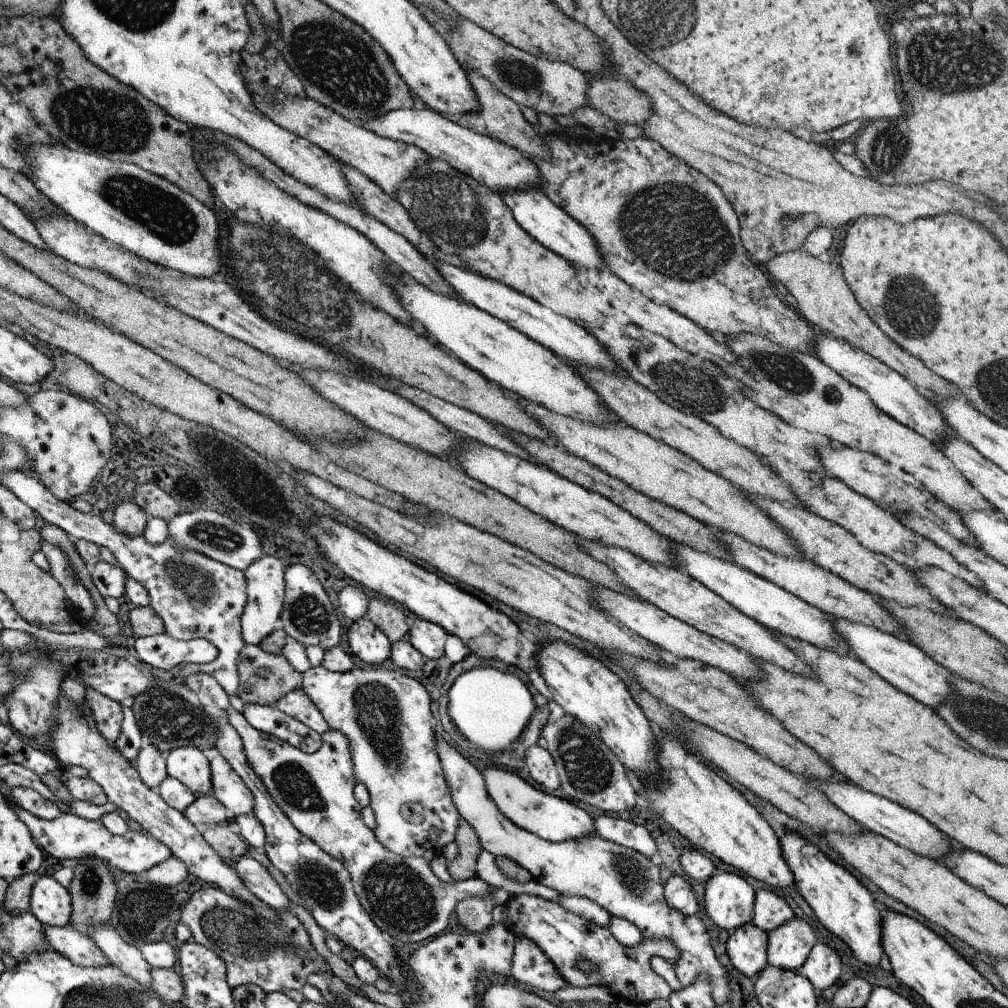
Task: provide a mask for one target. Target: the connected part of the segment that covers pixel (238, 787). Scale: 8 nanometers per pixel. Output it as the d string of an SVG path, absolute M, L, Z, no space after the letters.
M213 754L213 783L212 793L218 802L222 802L228 809L228 813L234 817L246 814L253 814L254 795L246 786L241 777L233 772L233 766L229 761Z

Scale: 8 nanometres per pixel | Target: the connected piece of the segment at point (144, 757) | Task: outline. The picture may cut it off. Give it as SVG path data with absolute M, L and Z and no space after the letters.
M145 743L134 760L139 777L150 789L157 790L166 780L166 776L169 776L165 757L166 755L161 753L156 746Z

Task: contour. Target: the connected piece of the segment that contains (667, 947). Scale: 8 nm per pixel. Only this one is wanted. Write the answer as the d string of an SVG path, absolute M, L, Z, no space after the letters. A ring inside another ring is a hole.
M518 894L506 903L506 928L510 928L515 936L524 936L532 940L542 952L548 956L550 962L558 968L558 972L566 978L572 987L608 986L616 1001L626 1000L634 1005L646 1004L652 1000L667 1000L671 989L666 980L654 972L650 960L654 956L662 956L674 965L680 952L668 938L664 940L648 940L643 938L640 946L625 947L614 938L610 929L596 926L580 918L574 912L566 910L564 906L550 902L534 894ZM578 960L588 960L594 970L590 974L582 974L576 964Z

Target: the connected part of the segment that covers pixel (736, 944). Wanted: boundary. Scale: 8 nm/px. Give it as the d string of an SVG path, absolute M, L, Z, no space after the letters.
M748 923L735 929L728 938L726 954L736 970L740 970L744 976L756 976L768 965L767 932Z

